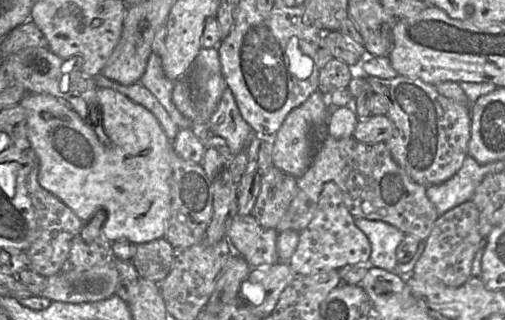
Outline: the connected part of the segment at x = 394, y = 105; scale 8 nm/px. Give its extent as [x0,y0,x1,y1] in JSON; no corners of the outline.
[348,73,471,187]

